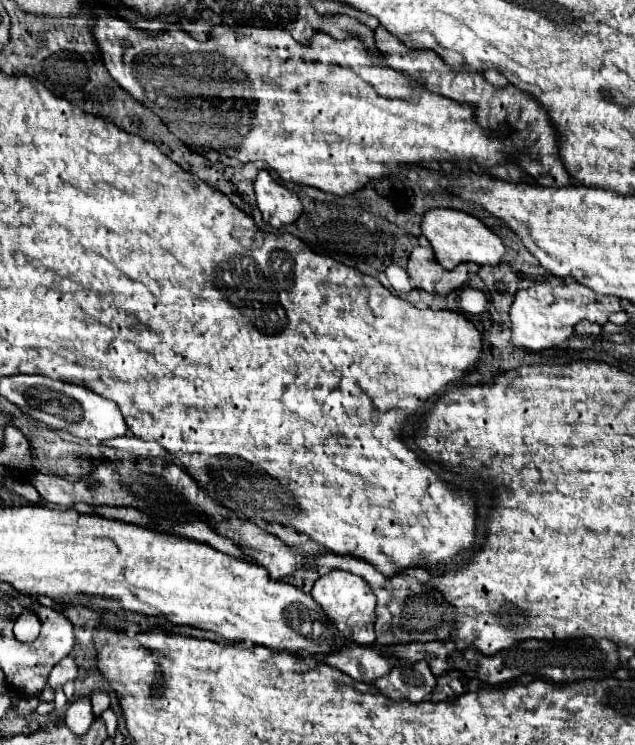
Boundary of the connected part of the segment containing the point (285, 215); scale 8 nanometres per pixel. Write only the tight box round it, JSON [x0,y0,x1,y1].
[254,170,302,228]

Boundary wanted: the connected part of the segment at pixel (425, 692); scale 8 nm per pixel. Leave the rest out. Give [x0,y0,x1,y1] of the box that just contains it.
[374,662,436,704]

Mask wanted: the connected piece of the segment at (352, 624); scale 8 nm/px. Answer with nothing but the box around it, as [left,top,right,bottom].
[312,570,376,644]

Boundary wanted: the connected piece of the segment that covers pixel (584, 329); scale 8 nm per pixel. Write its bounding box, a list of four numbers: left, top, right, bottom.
[574,320,602,335]

